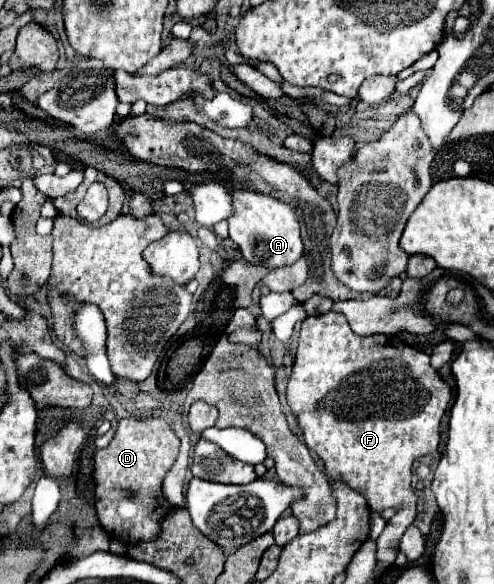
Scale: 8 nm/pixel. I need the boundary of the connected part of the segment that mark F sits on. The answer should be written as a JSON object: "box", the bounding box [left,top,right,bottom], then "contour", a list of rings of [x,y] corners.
{"box":[288,312,452,566],"contour":[[[328,312],[328,314],[318,314],[318,316],[308,316],[304,322],[302,322],[302,328],[300,328],[300,344],[298,344],[298,352],[296,352],[296,362],[294,362],[294,370],[292,370],[292,380],[288,382],[288,404],[290,408],[296,412],[298,416],[298,424],[302,428],[302,434],[304,434],[304,442],[310,450],[316,452],[316,456],[322,460],[324,464],[324,470],[326,470],[326,476],[328,478],[342,478],[346,480],[350,486],[354,486],[354,490],[362,490],[368,498],[368,504],[372,510],[386,510],[386,508],[398,508],[398,512],[390,518],[388,526],[384,528],[384,532],[378,536],[378,550],[376,550],[376,562],[378,564],[384,564],[384,566],[392,566],[398,552],[400,552],[400,538],[402,534],[406,532],[406,528],[410,524],[414,524],[416,520],[416,506],[418,506],[418,498],[412,490],[412,462],[418,458],[418,456],[424,456],[424,454],[430,454],[438,448],[440,444],[440,420],[446,412],[446,406],[452,398],[452,390],[450,386],[440,378],[440,374],[430,366],[430,356],[408,346],[408,344],[402,344],[400,338],[396,336],[358,336],[350,330],[348,322],[346,322],[346,316],[340,314],[340,312]]]}

